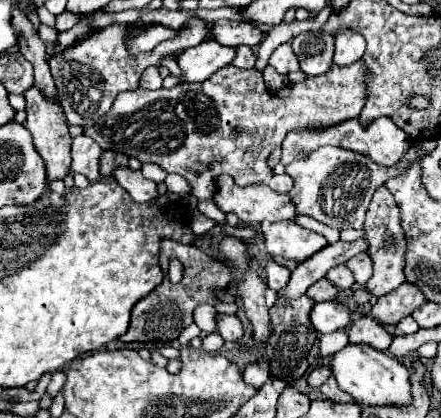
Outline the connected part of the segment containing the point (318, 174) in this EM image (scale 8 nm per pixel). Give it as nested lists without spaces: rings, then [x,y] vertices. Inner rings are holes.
[[[321,147],[313,151],[309,157],[287,165],[287,173],[295,179],[295,185],[289,195],[297,207],[297,213],[301,215],[309,215],[335,229],[361,229],[365,221],[365,211],[375,189],[383,185],[387,179],[399,175],[407,167],[407,163],[415,161],[417,157],[419,153],[411,147],[403,155],[399,165],[379,167],[361,153],[341,147]]]

